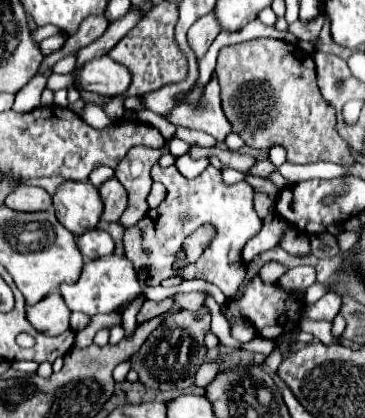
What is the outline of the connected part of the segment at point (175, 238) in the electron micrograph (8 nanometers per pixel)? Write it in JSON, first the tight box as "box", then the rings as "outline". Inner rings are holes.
{"box":[125,165,263,301],"outline":[[[155,165],[151,169],[153,181],[161,181],[167,187],[165,201],[149,211],[151,223],[147,223],[147,215],[143,221],[139,221],[135,227],[125,231],[125,255],[139,271],[141,265],[151,265],[151,277],[149,285],[159,285],[161,279],[173,275],[173,263],[177,259],[177,253],[181,253],[181,243],[187,235],[191,235],[197,225],[201,223],[215,223],[217,235],[211,241],[211,245],[203,251],[199,263],[191,263],[183,267],[185,279],[205,279],[209,283],[215,283],[229,301],[235,301],[241,287],[247,281],[247,263],[243,261],[243,247],[245,243],[255,237],[263,221],[253,209],[253,189],[249,183],[241,181],[235,185],[225,185],[221,181],[219,169],[209,165],[199,177],[187,179],[179,173],[175,165],[161,169]]]}

